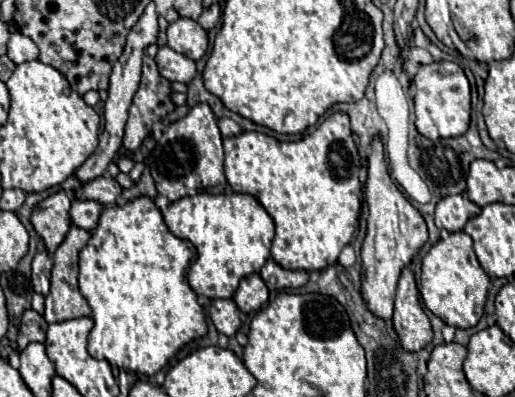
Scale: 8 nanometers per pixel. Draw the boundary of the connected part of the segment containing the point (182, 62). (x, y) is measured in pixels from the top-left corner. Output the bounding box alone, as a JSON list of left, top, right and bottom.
[156,46,196,84]

